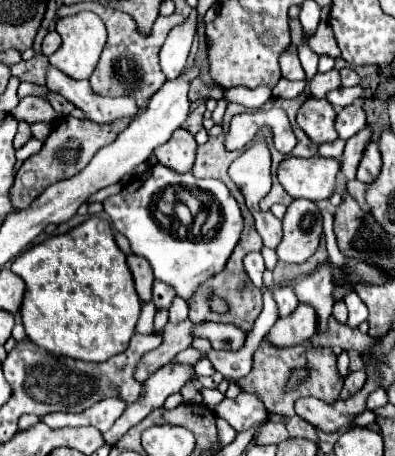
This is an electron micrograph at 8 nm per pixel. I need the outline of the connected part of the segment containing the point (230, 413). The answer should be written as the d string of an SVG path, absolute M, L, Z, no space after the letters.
M240 393L234 399L224 399L218 407L216 407L216 415L224 417L228 423L234 425L237 433L248 429L248 425L262 421L268 417L268 411L264 407L264 403L250 393Z

